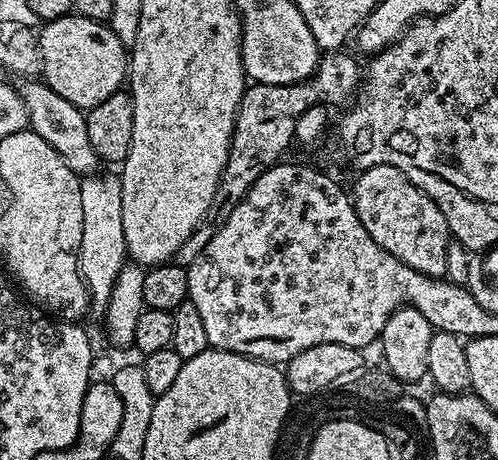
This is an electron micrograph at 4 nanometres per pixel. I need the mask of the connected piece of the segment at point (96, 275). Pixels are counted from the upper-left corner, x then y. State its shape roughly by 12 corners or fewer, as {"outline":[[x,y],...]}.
{"outline":[[116,175],[81,180],[79,263],[104,313],[127,263]]}

